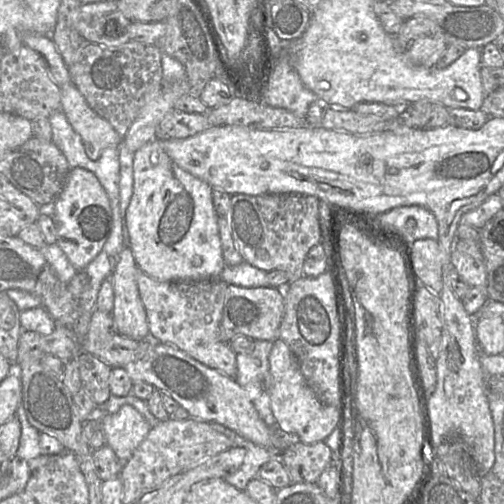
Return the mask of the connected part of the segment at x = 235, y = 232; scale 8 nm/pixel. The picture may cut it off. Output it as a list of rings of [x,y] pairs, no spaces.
[[[244,195],[230,197],[230,229],[236,249],[248,264],[288,274],[289,283],[303,277],[303,264],[311,248],[321,242],[320,200],[314,196]]]

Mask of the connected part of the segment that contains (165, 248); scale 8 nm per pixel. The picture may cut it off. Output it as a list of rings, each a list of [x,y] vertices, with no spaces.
[[[158,139],[134,153],[133,193],[125,218],[129,248],[137,267],[158,281],[218,279],[226,266],[212,188],[177,166]]]

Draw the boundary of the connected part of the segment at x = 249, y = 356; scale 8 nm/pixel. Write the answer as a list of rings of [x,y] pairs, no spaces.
[[[254,340],[251,353],[236,354],[237,373],[234,380],[248,394],[260,418],[269,427],[278,427],[270,403],[271,375],[269,354],[273,342]]]

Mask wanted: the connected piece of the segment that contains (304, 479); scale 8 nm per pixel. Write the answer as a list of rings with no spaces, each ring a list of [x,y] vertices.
[[[298,442],[280,453],[291,483],[316,483],[321,473],[332,463],[332,451],[324,442]]]

